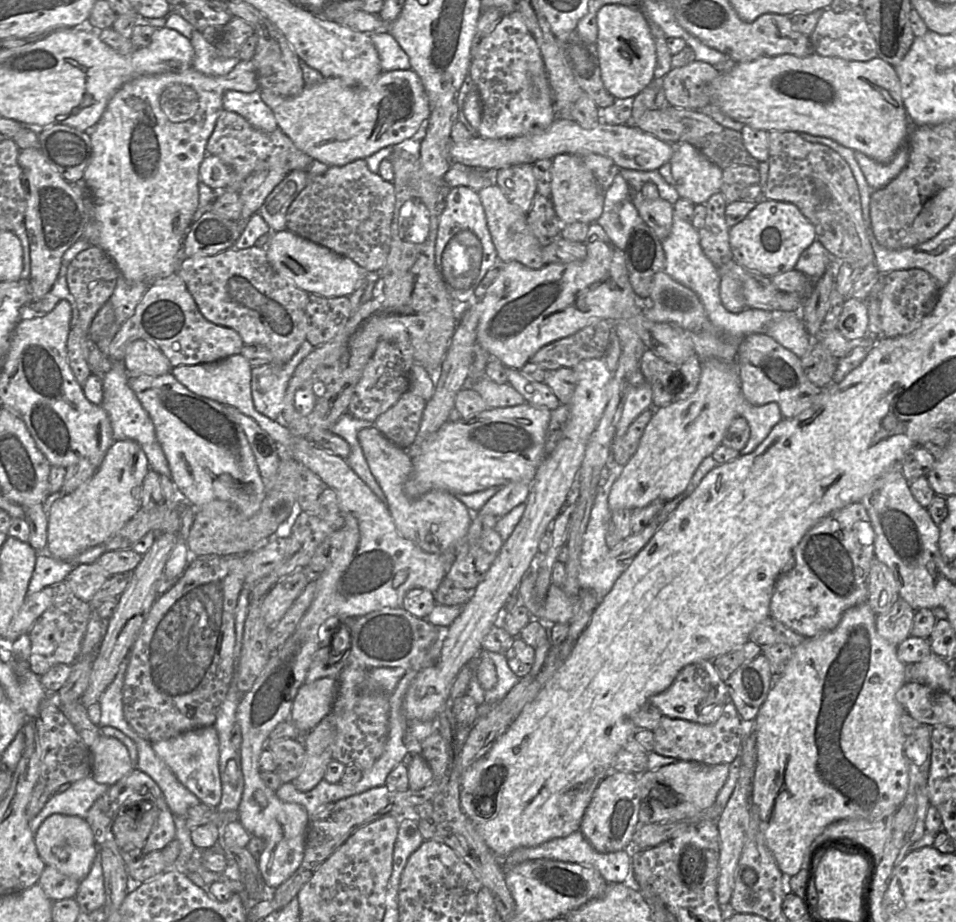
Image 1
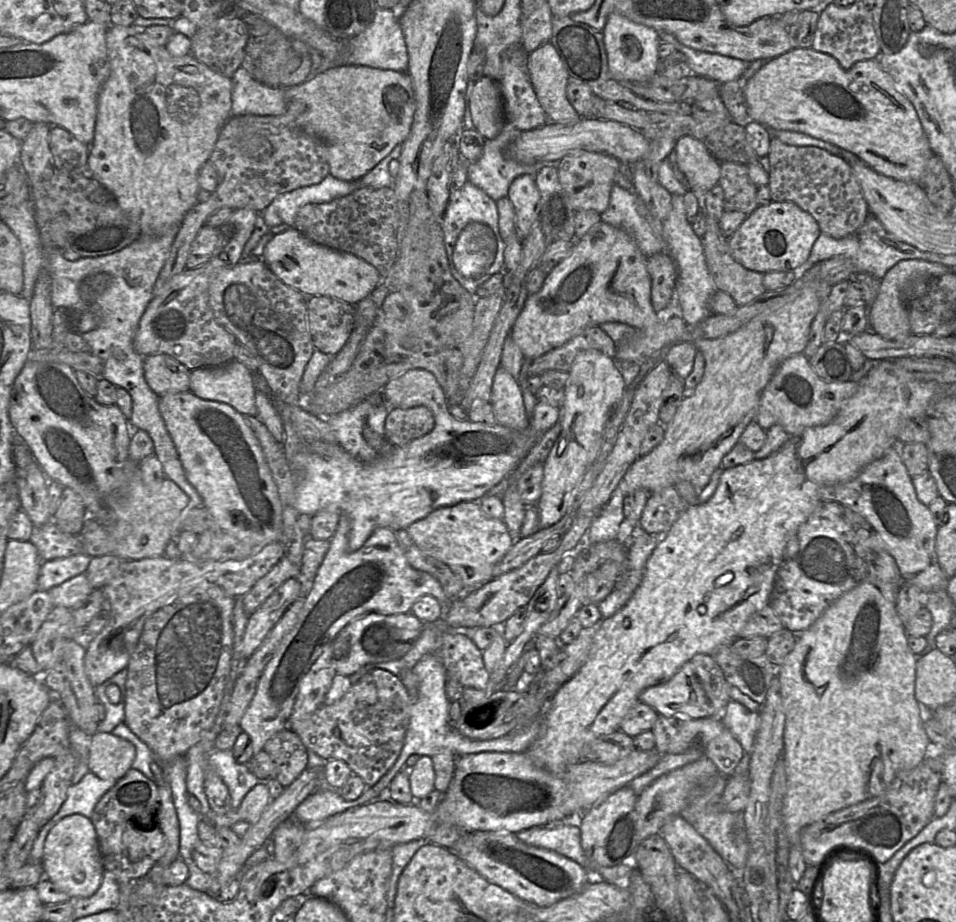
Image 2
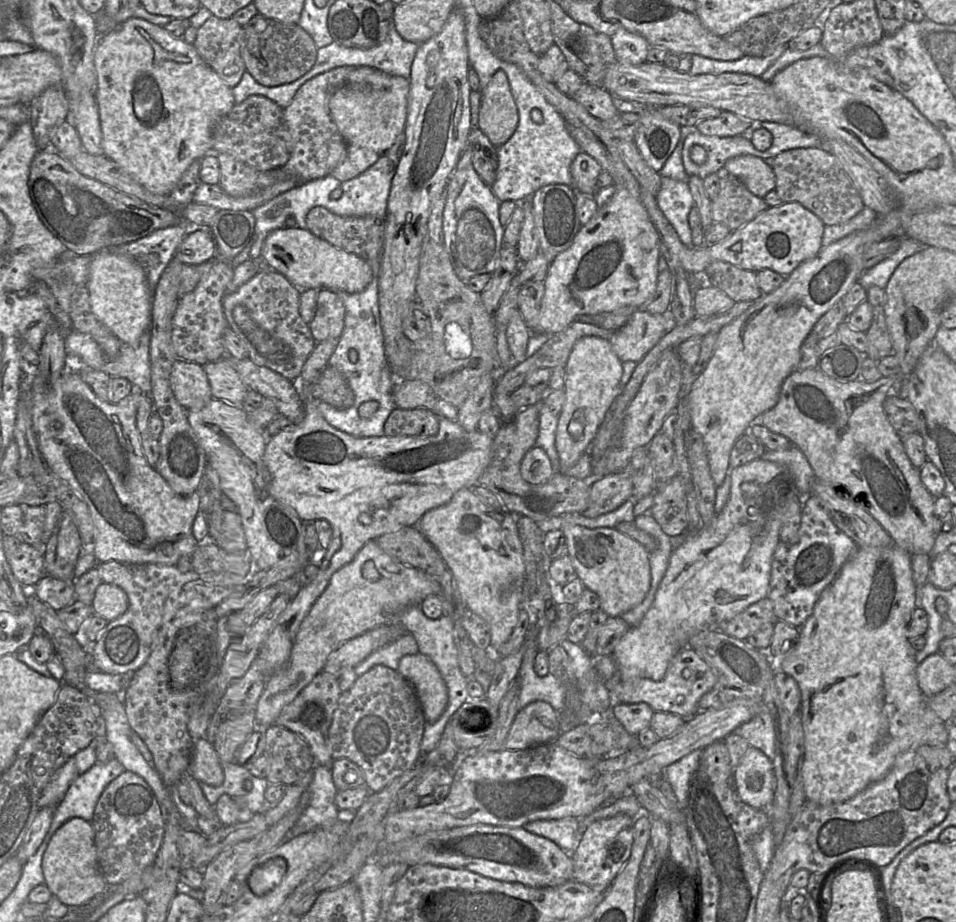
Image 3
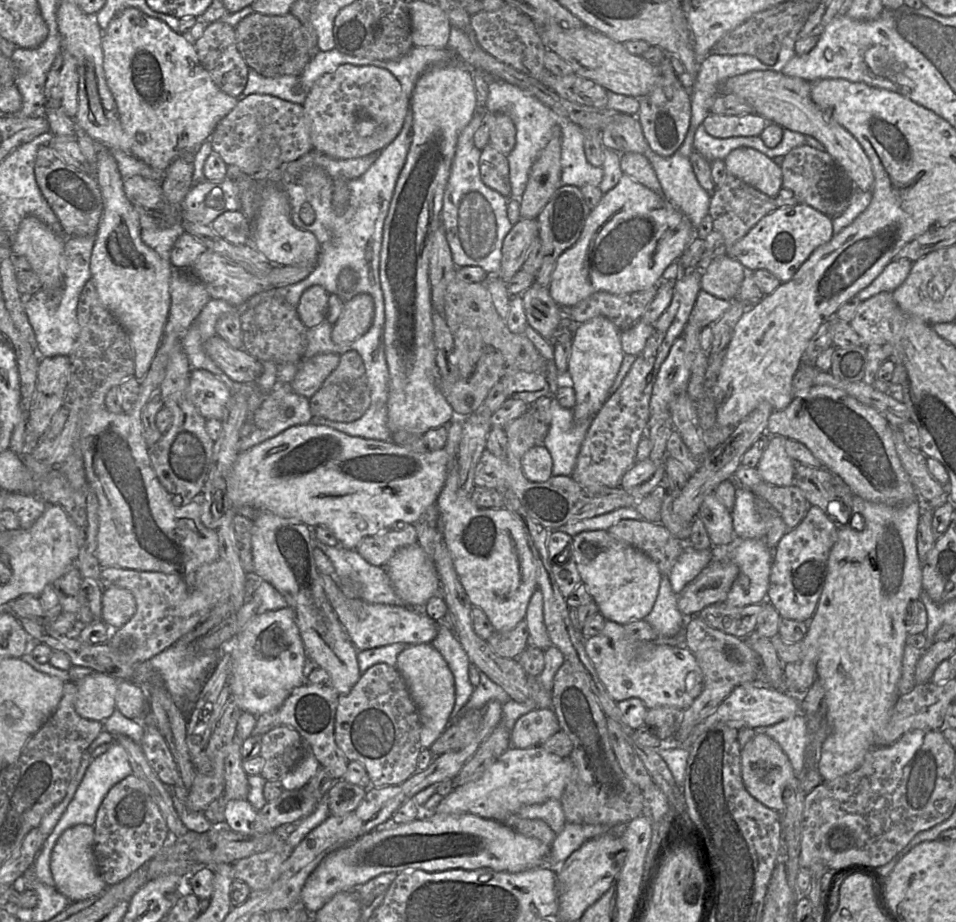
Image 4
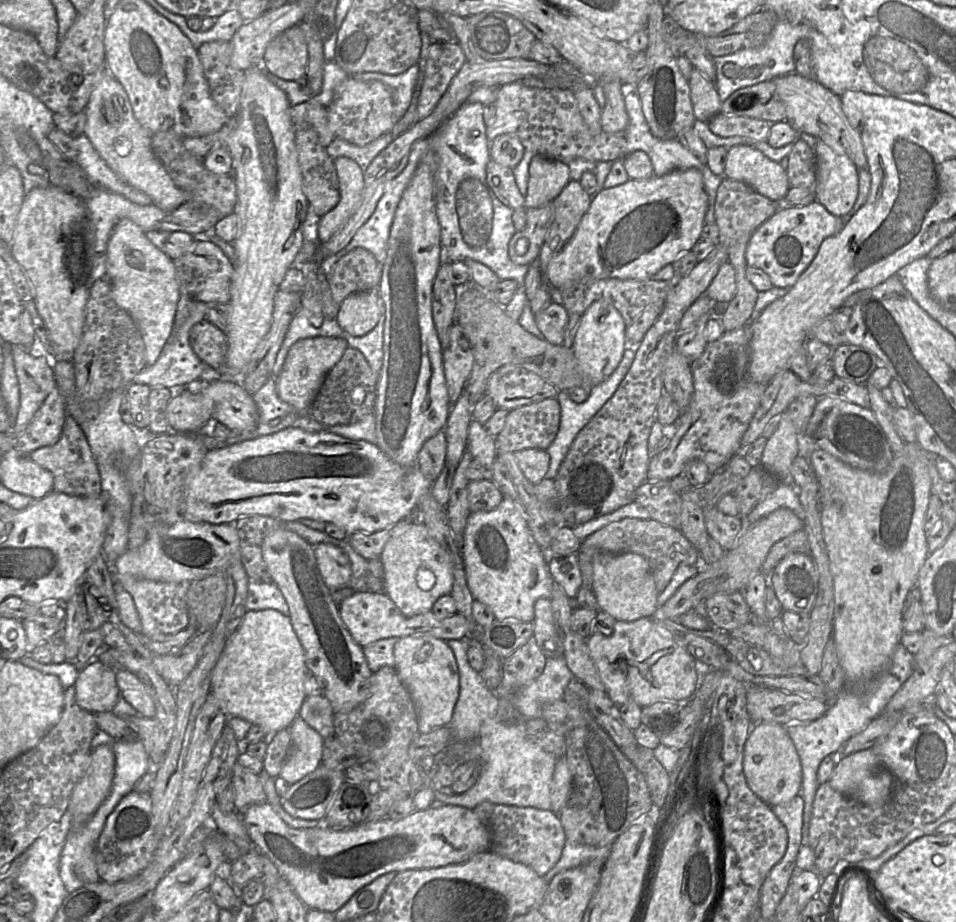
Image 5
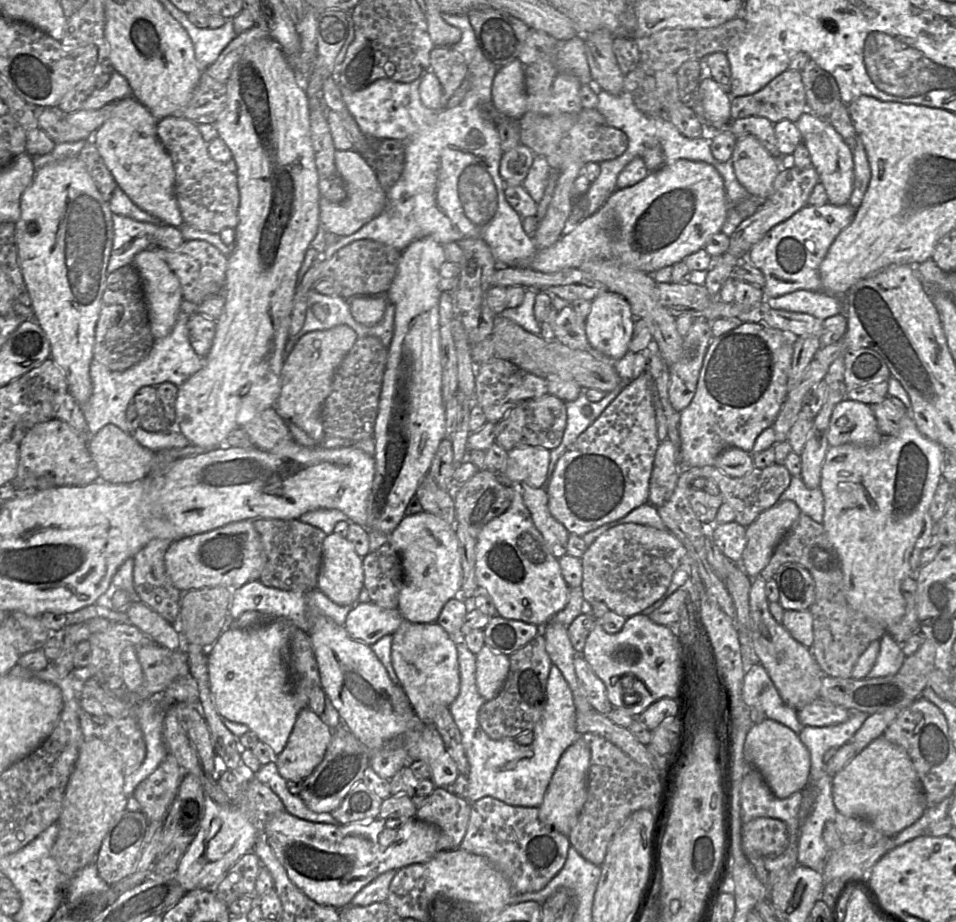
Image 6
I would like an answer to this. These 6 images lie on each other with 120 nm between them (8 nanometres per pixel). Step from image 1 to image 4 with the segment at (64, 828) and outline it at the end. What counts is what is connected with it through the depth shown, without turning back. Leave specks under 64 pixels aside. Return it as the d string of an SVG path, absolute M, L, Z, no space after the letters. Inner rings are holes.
M79 824L66 829L52 850L50 869L55 888L71 903L97 898L108 887L98 874L93 847L94 826Z

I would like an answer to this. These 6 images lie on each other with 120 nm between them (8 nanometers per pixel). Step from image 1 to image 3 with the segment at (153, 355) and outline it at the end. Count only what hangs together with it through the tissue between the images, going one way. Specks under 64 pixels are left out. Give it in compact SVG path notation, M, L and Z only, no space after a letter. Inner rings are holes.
M178 359L172 367L170 384L187 411L202 409L213 398L204 367L194 362Z

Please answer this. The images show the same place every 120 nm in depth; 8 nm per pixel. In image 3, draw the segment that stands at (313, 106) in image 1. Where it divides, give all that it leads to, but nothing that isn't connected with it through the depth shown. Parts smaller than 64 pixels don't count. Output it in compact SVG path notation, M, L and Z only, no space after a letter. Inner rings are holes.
M363 66L353 74L353 80L336 90L329 101L331 118L347 144L345 160L331 173L342 182L366 171L392 146L404 130L408 108L408 79Z

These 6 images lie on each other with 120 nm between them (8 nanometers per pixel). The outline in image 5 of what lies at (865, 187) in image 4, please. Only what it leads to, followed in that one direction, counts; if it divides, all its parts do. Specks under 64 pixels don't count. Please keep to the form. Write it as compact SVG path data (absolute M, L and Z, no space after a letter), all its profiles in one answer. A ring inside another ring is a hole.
M796 72L773 79L777 94L786 106L786 120L799 133L822 140L840 154L846 154L858 169L867 168L867 158L861 138L842 109L840 97L814 78Z

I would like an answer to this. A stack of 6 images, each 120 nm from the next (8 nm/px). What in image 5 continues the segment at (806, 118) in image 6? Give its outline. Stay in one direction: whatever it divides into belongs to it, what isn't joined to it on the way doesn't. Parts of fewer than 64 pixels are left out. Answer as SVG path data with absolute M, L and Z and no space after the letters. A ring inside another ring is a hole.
M817 140L816 201L835 216L846 215L858 194L858 168L846 154L840 154L822 140Z

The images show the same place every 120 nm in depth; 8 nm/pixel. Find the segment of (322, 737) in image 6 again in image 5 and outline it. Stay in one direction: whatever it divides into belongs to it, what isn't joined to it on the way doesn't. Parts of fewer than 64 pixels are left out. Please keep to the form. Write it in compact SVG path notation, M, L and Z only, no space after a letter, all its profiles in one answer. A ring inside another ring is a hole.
M300 717L293 721L289 730L291 744L280 777L293 785L321 764L324 738Z

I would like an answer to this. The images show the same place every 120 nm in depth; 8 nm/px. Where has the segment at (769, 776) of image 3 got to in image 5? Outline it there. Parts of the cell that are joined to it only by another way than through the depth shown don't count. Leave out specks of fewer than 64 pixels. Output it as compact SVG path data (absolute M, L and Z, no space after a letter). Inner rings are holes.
M772 722L755 724L744 745L743 772L748 787L769 806L787 803L799 794L801 763L784 725Z

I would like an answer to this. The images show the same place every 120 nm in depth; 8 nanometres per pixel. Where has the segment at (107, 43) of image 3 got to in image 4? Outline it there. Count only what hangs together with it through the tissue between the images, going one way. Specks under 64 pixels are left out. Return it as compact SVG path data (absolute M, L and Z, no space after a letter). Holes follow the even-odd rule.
M126 8L110 21L108 27L103 31L102 50L106 83L116 102L120 123L129 142L129 150L125 153L145 162L155 171L165 173L179 156L185 153L196 153L199 147L210 139L219 121L229 114L238 103L238 98L227 95L216 86L210 74L202 66L196 49L182 34L172 30L163 21L150 17L137 8Z

